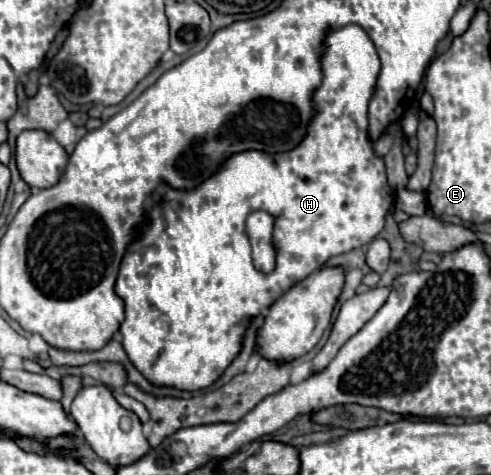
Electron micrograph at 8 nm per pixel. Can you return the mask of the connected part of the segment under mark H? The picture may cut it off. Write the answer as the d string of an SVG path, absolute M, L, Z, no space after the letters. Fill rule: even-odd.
M355 24L333 30L327 36L325 46L327 46L327 50L321 58L323 84L315 92L315 118L311 120L309 136L291 154L273 154L271 158L267 158L267 154L255 154L255 152L235 154L235 158L229 158L227 166L223 166L223 170L219 170L219 174L215 174L215 178L209 178L207 182L203 182L203 186L199 186L199 190L189 190L189 192L167 190L163 204L155 206L149 212L149 222L147 222L147 226L143 226L139 240L135 240L127 248L123 262L121 262L119 276L117 276L117 284L115 284L115 292L125 300L125 320L121 324L121 342L123 342L123 348L129 356L129 360L137 366L137 370L151 384L173 386L173 388L189 390L189 392L191 390L203 390L203 388L211 386L223 374L223 370L233 362L233 358L239 354L241 338L243 338L245 328L249 326L251 318L255 318L265 308L269 308L295 282L299 282L305 276L309 276L311 272L319 270L331 256L349 252L349 250L359 248L363 244L369 244L383 230L385 216L387 216L387 212L393 204L393 196L391 196L391 188L387 184L385 164L383 164L381 158L377 158L373 154L373 142L367 138L367 102L371 100L373 86L377 82L377 74L379 74L379 66L381 66L379 56L375 52L371 38L365 34L365 30L361 26L355 26ZM253 210L267 210L269 214L279 214L279 226L275 226L275 248L279 250L279 262L277 262L277 268L271 274L259 274L259 270L253 268L251 246L247 242L247 236L243 234L243 222L245 222L247 214L251 214Z

